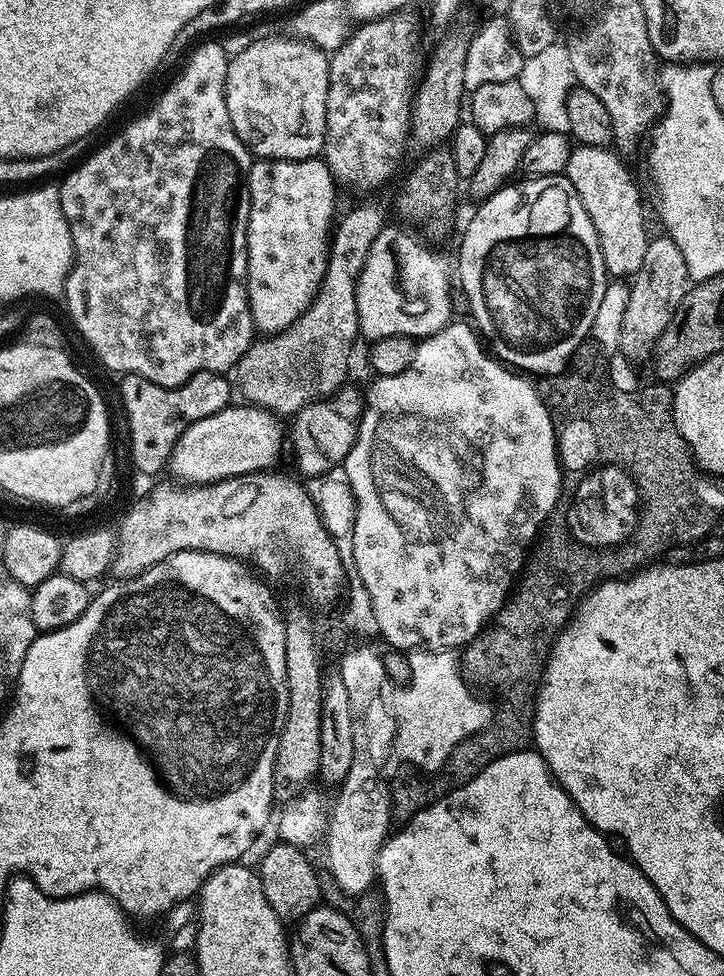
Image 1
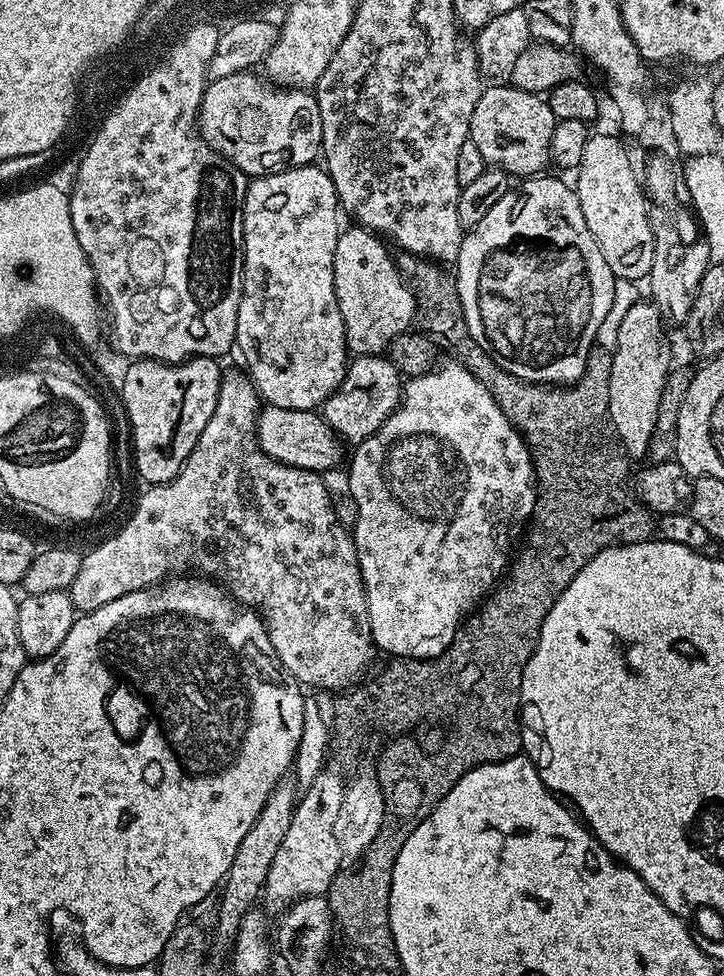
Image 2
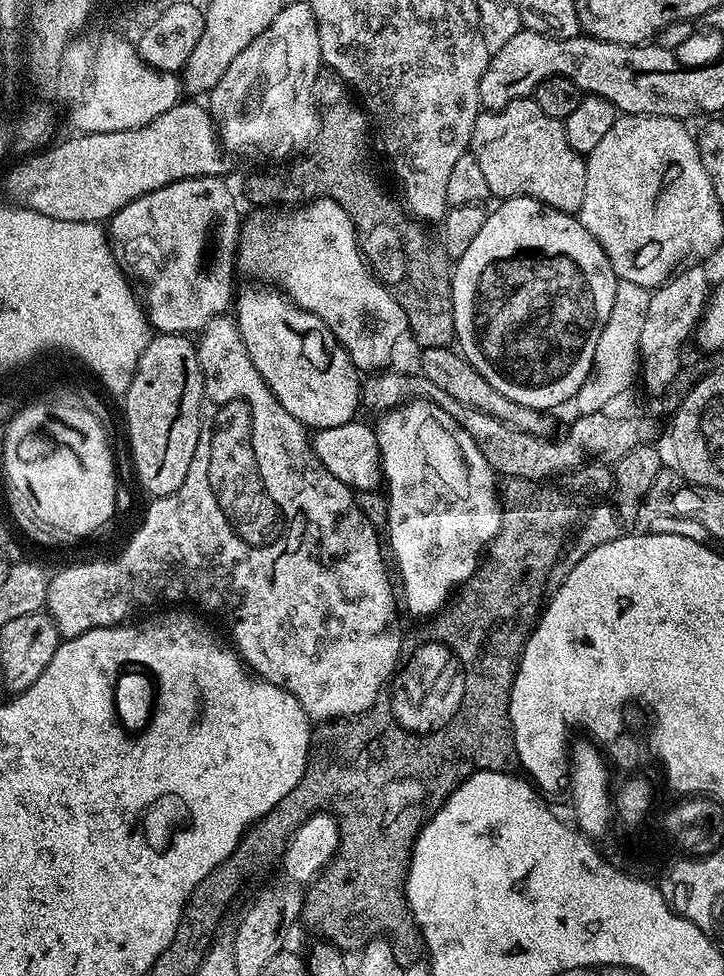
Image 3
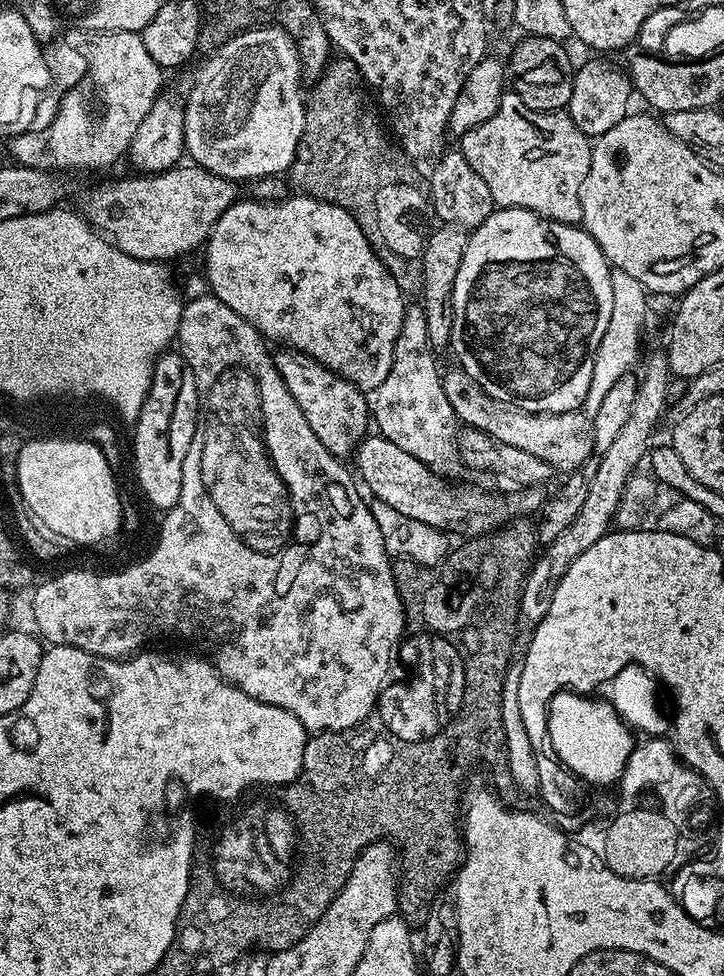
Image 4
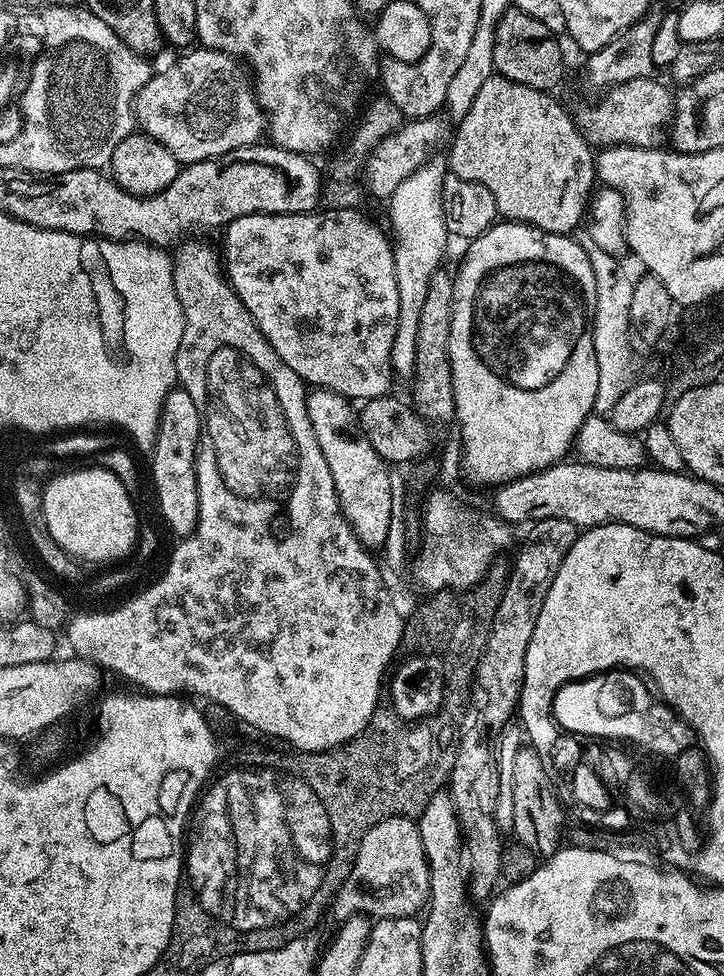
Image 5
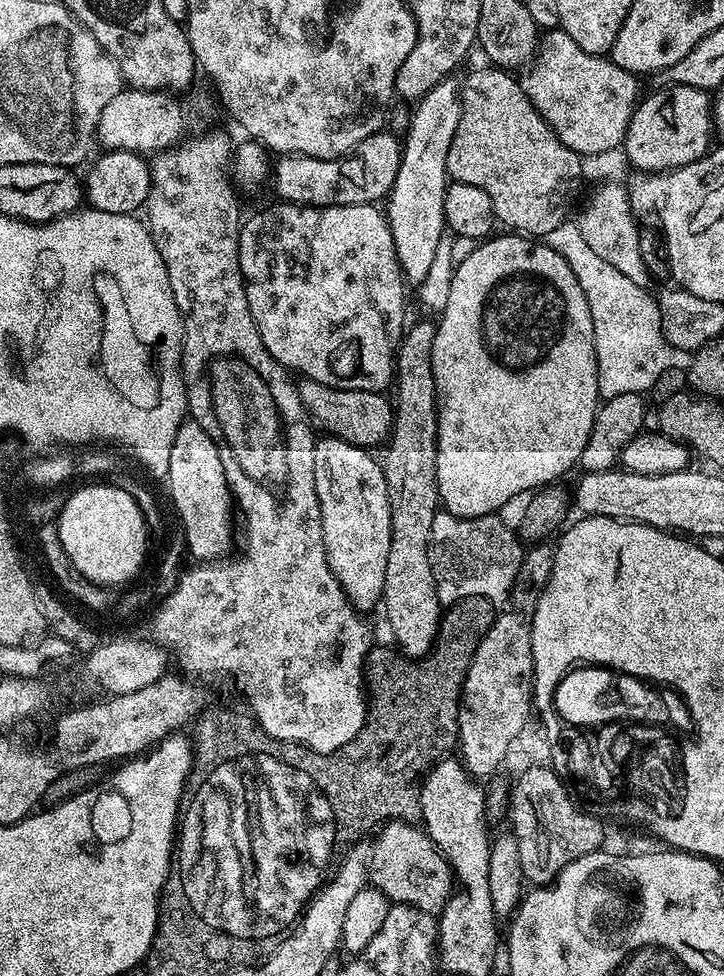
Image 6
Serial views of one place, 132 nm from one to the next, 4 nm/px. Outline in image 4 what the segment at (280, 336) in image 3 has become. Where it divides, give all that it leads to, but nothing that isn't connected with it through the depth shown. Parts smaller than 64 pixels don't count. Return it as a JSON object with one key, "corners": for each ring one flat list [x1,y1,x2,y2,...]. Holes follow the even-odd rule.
{"corners":[[285,347,280,353,277,351,274,359,278,374,282,374,282,382,286,382,286,390,290,390,294,402,298,402,298,410,306,414,310,430,318,434,318,442,322,442,332,456,351,457,370,428,369,397,334,370,322,366,322,362,297,352,295,348]]}

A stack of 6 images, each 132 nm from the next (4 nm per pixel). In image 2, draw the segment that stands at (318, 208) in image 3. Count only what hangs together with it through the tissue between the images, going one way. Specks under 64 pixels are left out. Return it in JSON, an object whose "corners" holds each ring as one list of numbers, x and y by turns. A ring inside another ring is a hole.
{"corners":[[363,226,351,227,341,231,334,254,334,290,344,319,344,337,353,357,379,356,394,338,413,327,416,303,396,269,393,253,388,253,389,245]]}

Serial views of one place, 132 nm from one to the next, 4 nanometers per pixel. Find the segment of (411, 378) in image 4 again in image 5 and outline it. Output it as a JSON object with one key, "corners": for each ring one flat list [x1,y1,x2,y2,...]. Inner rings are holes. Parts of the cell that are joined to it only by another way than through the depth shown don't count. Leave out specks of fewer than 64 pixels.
{"corners":[[433,155,398,190,387,197,388,220,392,223,390,236,394,241,394,278,398,278,398,330,394,333,394,346,390,350,392,371,397,377,411,377,416,370,414,354,418,354,418,321,426,299,430,278,442,267,446,250,446,218,442,214,442,182,449,175,447,159]]}

